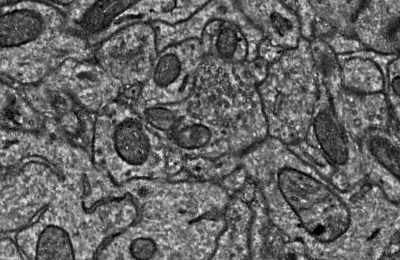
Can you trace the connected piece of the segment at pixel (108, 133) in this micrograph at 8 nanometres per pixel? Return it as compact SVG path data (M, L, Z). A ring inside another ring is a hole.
M122 98L107 104L94 115L94 163L104 168L112 180L120 185L133 178L168 180L167 147L151 132Z

